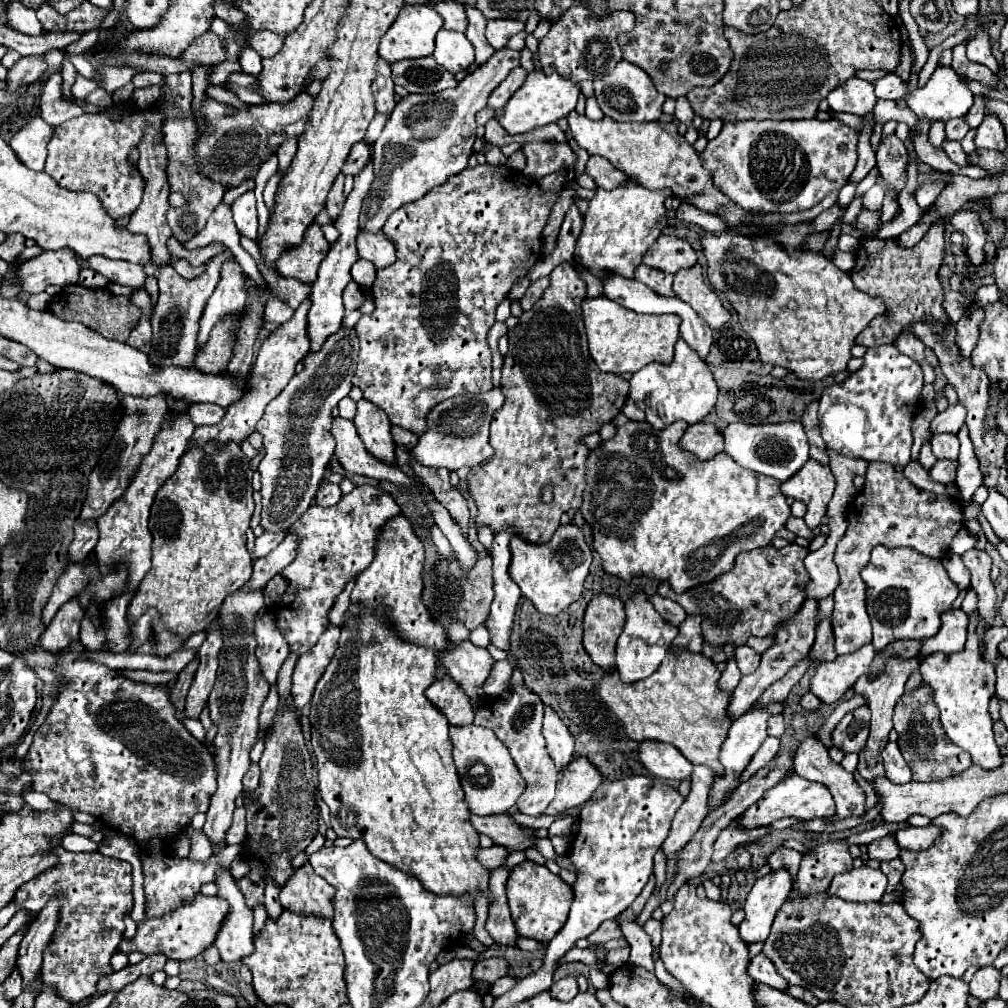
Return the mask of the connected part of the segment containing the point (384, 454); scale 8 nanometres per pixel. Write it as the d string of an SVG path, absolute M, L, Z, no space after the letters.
M361 399L357 401L357 413L353 419L357 433L369 453L377 455L383 461L393 463L395 461L395 443L391 439L391 423L387 419L387 413L379 409L377 405Z

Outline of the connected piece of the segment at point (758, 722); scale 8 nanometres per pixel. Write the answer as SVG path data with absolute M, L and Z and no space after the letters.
M771 703L767 707L751 707L749 713L745 713L745 717L739 717L731 725L731 729L727 733L727 739L723 741L721 751L719 751L719 763L723 765L723 775L715 775L715 783L709 789L709 799L707 799L709 813L715 811L717 807L721 807L725 803L725 799L737 789L743 769L749 765L751 757L761 747L763 739L767 739L767 721L765 721L765 717L769 717L769 713L781 713L781 709L783 709L783 703Z

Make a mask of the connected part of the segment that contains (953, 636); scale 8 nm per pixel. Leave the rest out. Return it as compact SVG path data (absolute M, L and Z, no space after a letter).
M949 609L941 615L941 629L937 635L921 641L921 657L941 651L945 655L957 653L967 641L967 615L961 609Z

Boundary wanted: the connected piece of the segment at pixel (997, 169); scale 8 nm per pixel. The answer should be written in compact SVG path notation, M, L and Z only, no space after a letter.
M975 151L969 155L969 163L971 165L979 165L987 171L991 171L993 175L1001 173L1001 169L1007 165L1007 159L1001 153L989 153L989 151Z

